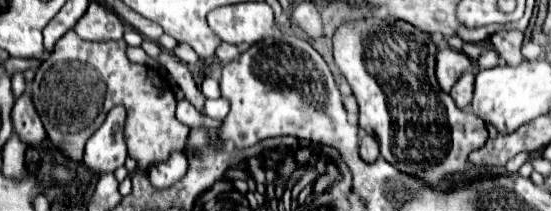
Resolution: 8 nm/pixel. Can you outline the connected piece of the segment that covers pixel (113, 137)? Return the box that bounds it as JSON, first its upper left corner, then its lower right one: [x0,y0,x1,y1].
[83,106,127,174]

